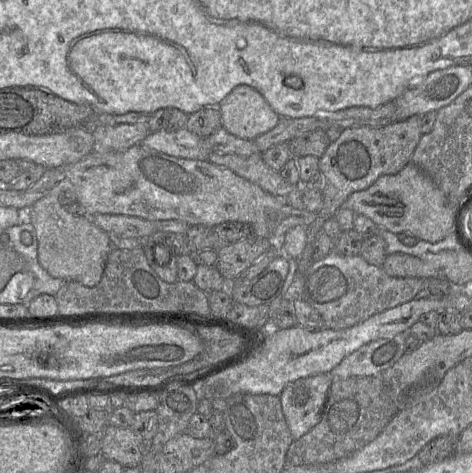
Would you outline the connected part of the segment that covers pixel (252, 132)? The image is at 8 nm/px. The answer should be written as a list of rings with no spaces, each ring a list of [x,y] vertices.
[[[248,85],[235,87],[218,107],[222,128],[242,139],[254,140],[280,121],[265,98]]]

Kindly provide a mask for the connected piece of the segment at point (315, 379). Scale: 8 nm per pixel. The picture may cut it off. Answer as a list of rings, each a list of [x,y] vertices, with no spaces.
[[[322,373],[300,378],[283,388],[279,395],[282,411],[294,439],[321,420],[332,381],[330,374]]]

